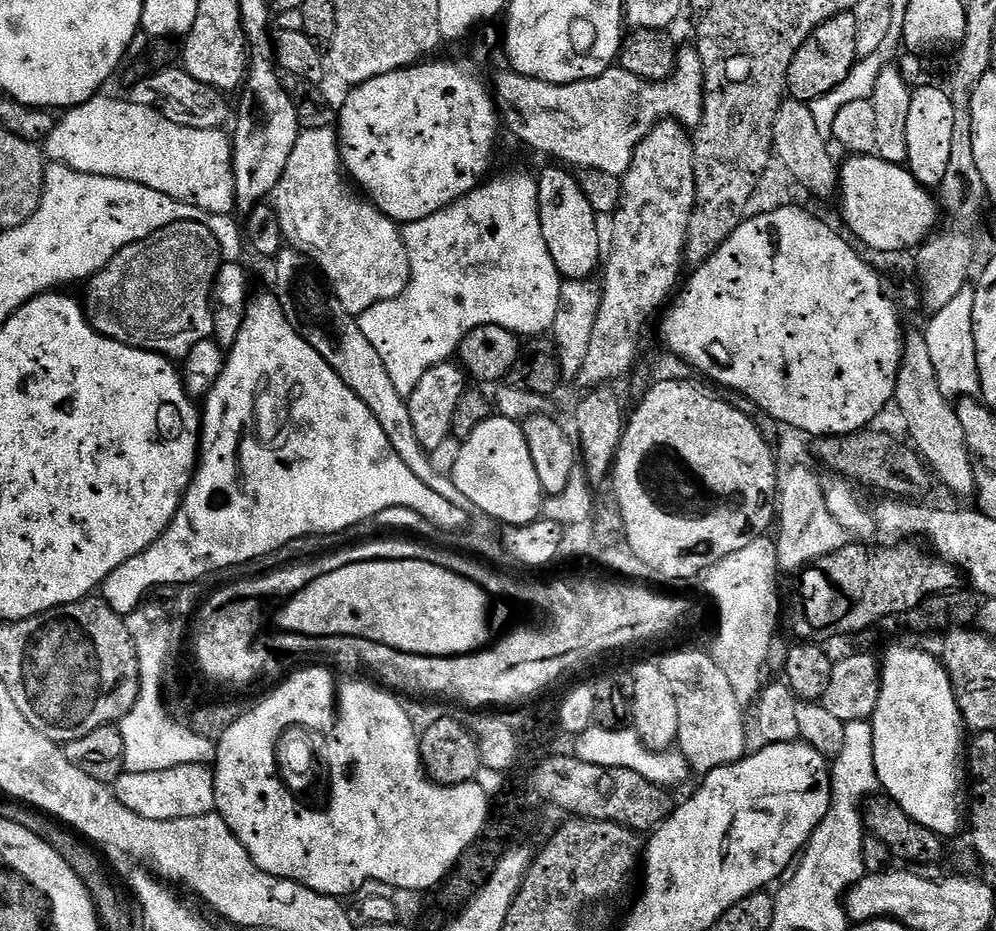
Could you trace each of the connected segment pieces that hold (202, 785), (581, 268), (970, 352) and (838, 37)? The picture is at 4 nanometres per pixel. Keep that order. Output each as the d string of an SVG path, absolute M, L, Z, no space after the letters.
M184 763L168 770L123 771L112 783L119 801L140 817L151 821L172 821L174 818L201 817L216 807L216 780L211 767L205 764Z
M552 166L541 176L538 176L540 189L538 202L540 203L540 221L542 234L546 238L546 246L554 258L556 268L561 277L568 280L587 281L591 272L601 267L602 252L600 256L600 232L596 229L598 213L592 209L590 202L586 202L586 194L582 194L580 181L572 176L567 167Z
M967 286L938 313L930 316L928 328L923 329L926 346L930 348L930 362L934 364L934 374L938 378L938 386L949 398L976 398L980 396L980 371L978 370L978 354L974 342L974 298L975 287Z
M855 11L840 12L812 31L810 38L794 54L788 71L786 92L791 99L811 102L830 94L856 67L858 57L858 22Z

